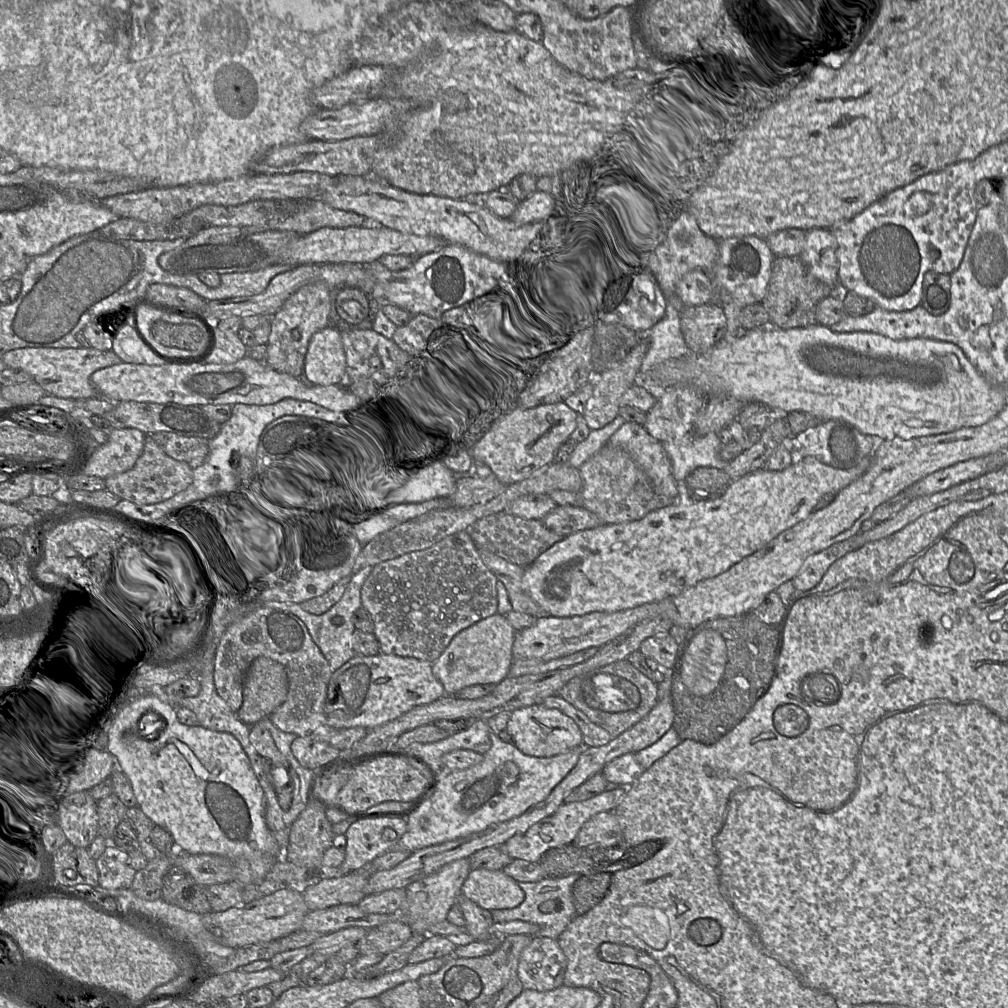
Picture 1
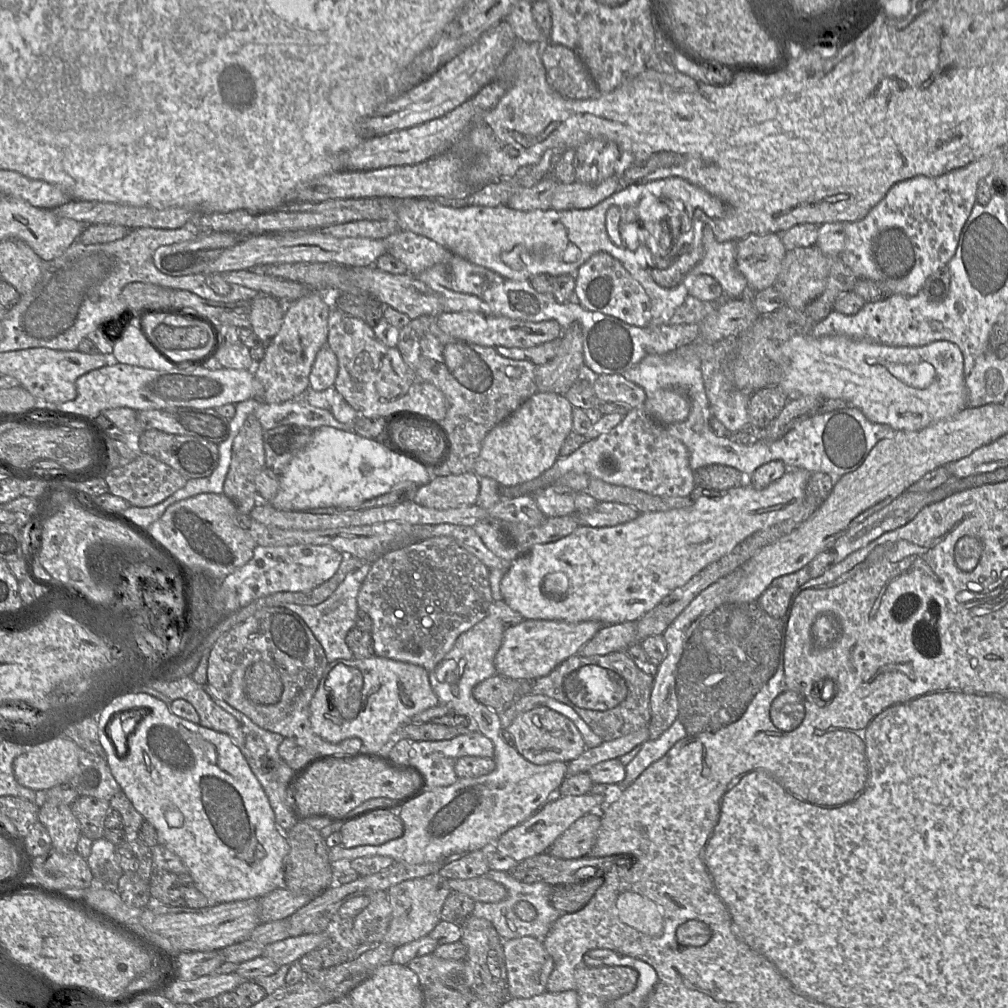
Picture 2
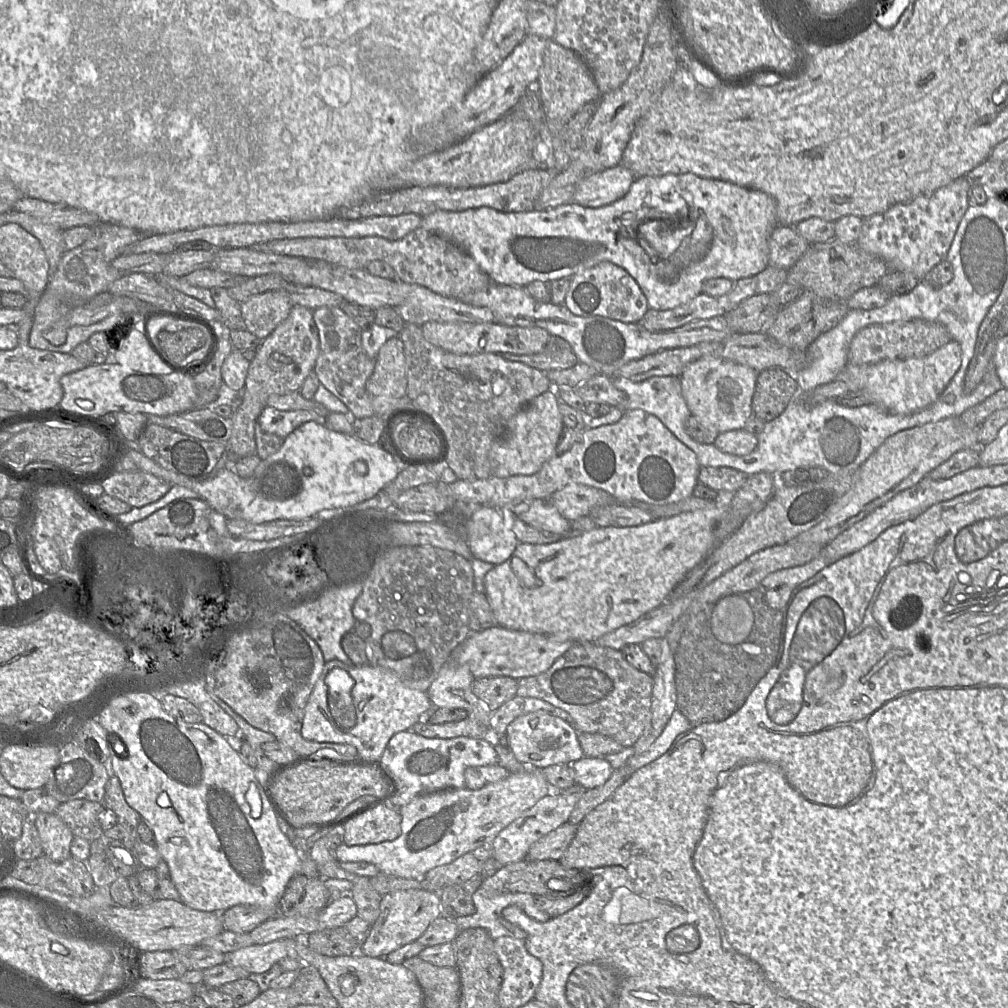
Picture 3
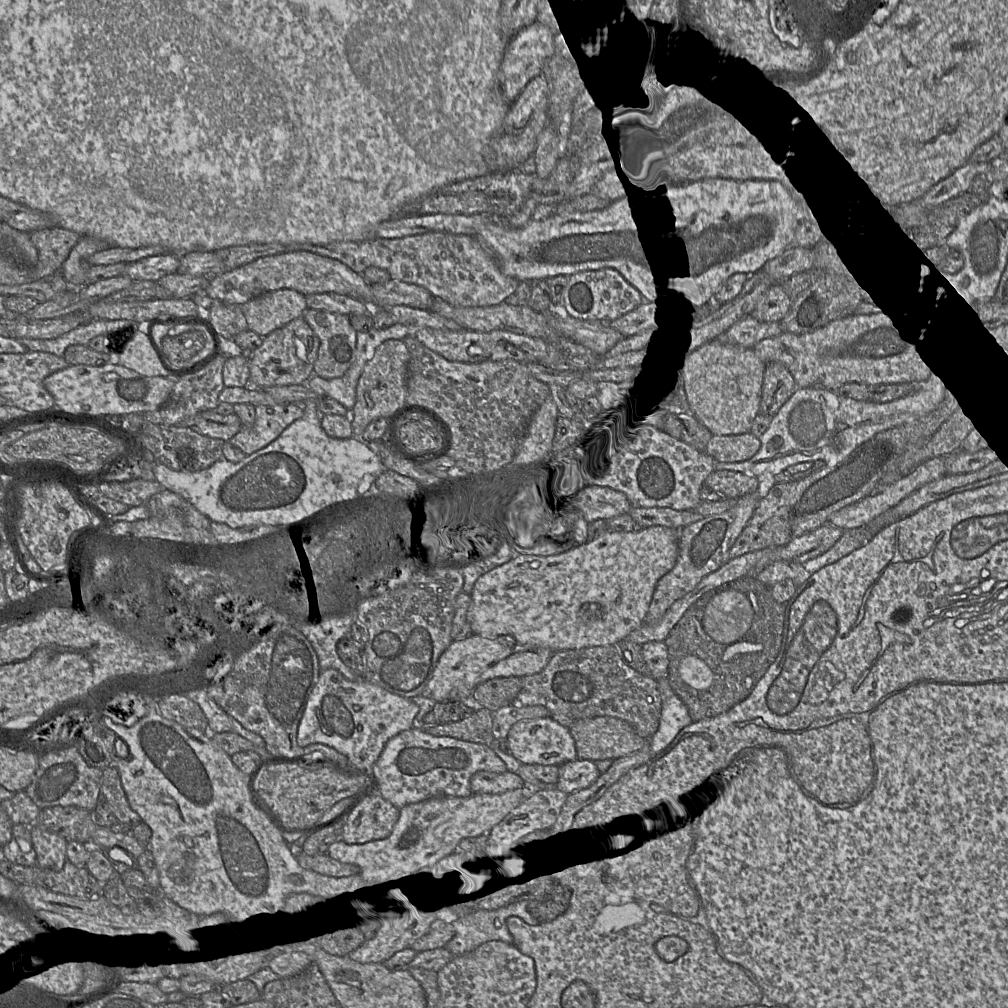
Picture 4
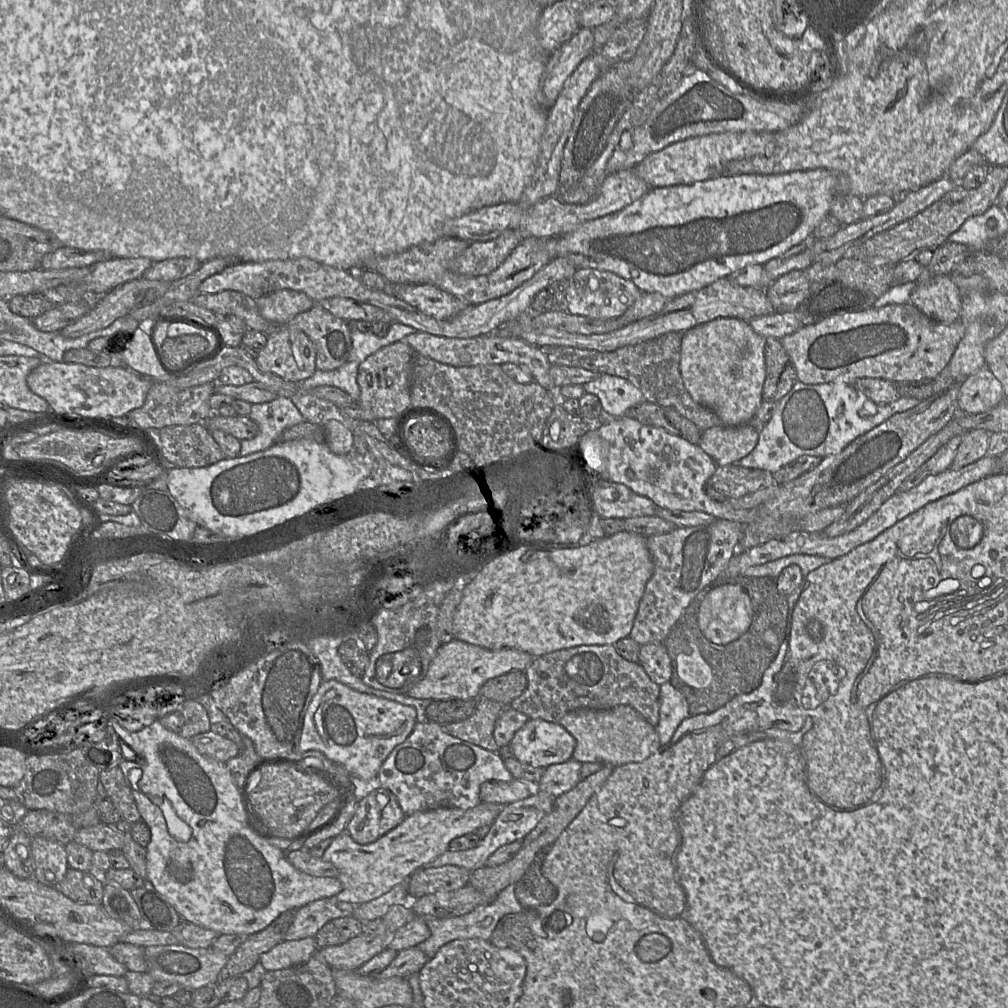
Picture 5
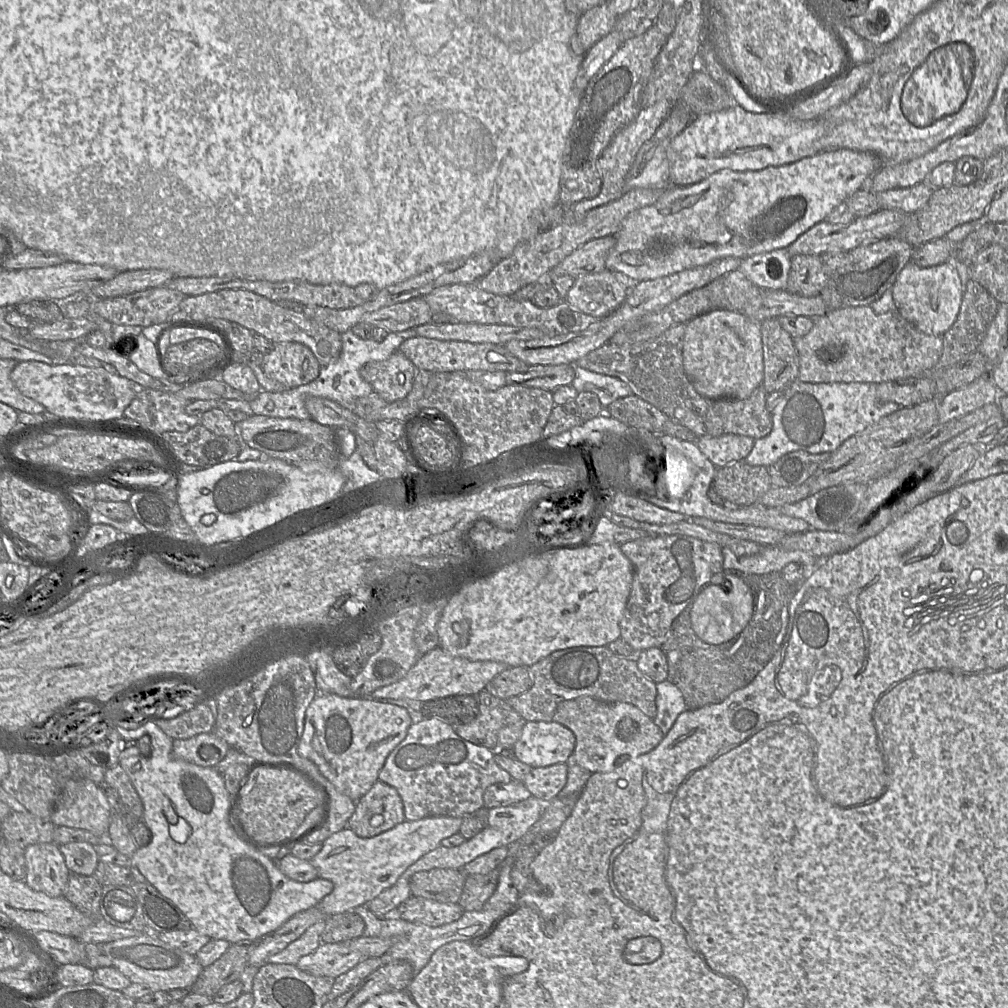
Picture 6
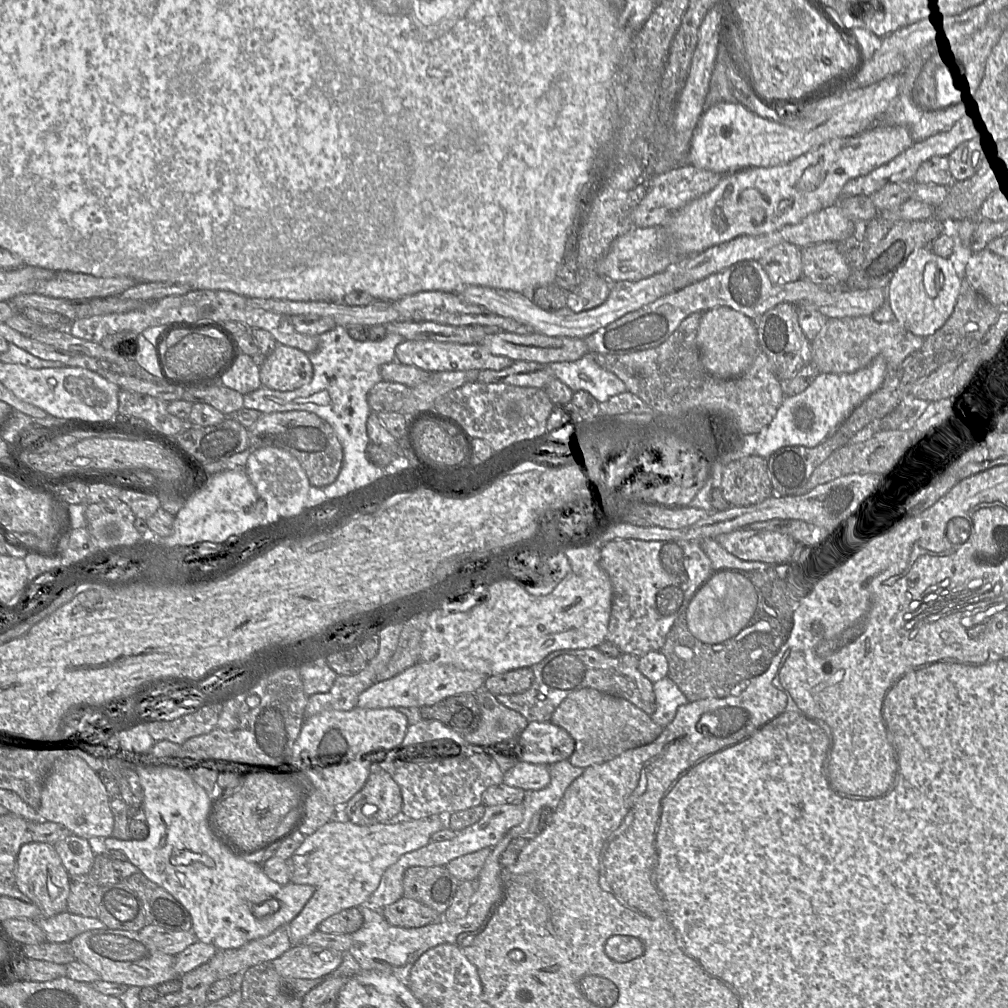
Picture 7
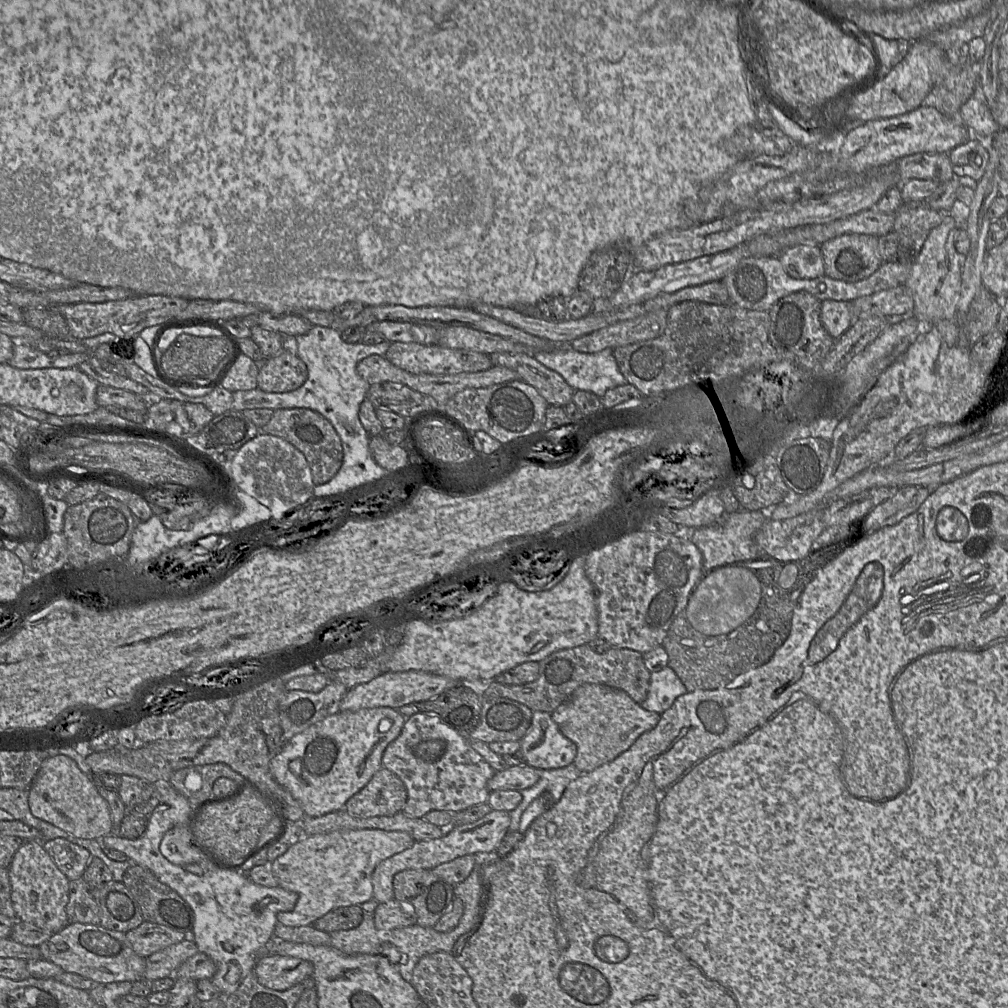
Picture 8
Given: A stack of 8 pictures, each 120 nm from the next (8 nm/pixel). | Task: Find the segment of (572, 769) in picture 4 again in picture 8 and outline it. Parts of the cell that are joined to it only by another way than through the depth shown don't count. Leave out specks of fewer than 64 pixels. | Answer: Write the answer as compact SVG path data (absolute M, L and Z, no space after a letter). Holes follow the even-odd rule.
M527 764L508 766L496 771L487 783L489 791L496 790L524 790L532 787L539 780L538 769Z

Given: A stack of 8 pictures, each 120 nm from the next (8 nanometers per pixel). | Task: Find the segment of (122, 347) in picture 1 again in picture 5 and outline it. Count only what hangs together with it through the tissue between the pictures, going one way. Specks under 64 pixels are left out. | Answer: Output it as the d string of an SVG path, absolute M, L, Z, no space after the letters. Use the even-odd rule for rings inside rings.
M150 321L139 322L133 337L125 337L123 356L135 371L154 382L165 381L167 374L162 367L148 333L145 330Z

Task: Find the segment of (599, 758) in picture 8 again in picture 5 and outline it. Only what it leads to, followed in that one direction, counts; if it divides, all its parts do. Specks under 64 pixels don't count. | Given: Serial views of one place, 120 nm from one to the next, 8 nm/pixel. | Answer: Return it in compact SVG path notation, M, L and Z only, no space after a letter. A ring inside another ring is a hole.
M627 705L607 710L574 710L567 713L559 724L576 739L572 759L580 763L600 763L617 767L641 762L660 748L656 729L638 711Z

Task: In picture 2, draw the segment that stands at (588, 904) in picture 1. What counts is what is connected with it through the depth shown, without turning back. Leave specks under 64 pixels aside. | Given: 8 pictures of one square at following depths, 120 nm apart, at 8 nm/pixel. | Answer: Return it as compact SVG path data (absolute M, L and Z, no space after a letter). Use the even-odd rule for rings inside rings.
M598 877L580 883L553 886L550 903L562 913L577 912L587 905L603 883L604 878Z

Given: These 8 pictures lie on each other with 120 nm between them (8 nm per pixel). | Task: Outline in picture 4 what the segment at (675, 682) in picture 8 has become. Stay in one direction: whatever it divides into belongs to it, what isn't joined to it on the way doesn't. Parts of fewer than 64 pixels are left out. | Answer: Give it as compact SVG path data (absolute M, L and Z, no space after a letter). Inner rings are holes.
M676 694L662 700L661 705L658 729L648 739L651 758L662 752L684 727L693 722L687 707Z

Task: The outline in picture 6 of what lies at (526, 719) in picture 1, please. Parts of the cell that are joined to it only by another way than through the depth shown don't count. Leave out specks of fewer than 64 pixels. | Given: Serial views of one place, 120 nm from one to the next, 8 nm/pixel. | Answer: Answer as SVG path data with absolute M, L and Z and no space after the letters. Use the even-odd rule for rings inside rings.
M527 721L511 754L532 768L538 768L568 763L575 745L575 734L561 723Z

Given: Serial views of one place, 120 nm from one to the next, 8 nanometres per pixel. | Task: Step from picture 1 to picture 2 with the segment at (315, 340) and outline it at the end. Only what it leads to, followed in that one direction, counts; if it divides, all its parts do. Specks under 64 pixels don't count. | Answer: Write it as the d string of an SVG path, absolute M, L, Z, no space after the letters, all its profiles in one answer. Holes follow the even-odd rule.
M322 347L313 362L309 375L308 389L324 391L334 387L335 380L339 377L339 361L334 352L328 347Z

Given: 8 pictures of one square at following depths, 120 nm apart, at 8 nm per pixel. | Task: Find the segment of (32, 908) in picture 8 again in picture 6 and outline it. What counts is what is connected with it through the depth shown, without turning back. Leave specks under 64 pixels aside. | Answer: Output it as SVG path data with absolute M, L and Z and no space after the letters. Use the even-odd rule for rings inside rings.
M38 843L25 848L26 884L51 897L64 896L69 870L59 846Z

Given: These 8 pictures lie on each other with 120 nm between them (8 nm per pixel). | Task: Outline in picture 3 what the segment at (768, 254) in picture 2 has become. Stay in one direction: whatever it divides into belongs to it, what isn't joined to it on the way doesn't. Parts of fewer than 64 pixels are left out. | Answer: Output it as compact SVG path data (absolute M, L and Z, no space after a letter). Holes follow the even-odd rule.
M776 226L769 237L768 265L789 270L810 245L794 226Z

